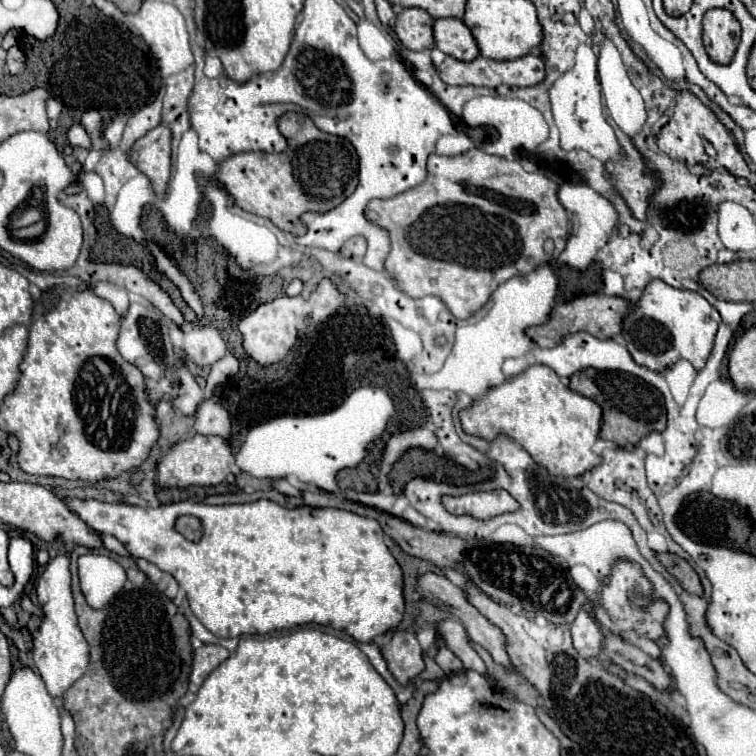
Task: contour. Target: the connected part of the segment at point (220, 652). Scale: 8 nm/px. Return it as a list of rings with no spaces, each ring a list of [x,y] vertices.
[[[202,645],[200,649],[194,651],[192,657],[192,671],[190,671],[190,683],[200,685],[226,657],[230,655],[228,649],[222,645]]]

